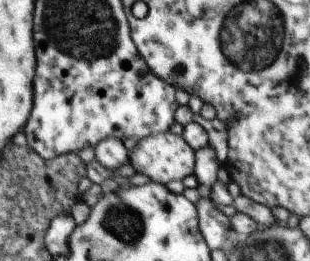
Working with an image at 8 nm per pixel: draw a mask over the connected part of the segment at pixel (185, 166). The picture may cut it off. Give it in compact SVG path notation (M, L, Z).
M170 131L142 138L129 151L129 163L137 174L149 177L151 182L167 184L173 180L184 180L194 173L195 151L179 135Z

